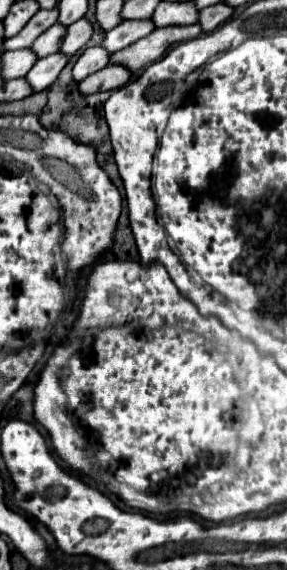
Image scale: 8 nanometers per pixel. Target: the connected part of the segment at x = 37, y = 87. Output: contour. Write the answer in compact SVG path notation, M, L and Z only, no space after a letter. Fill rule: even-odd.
M52 53L44 59L38 59L30 69L30 73L26 73L26 83L30 85L32 93L48 89L56 81L58 73L66 63L68 63L68 57L62 53Z

